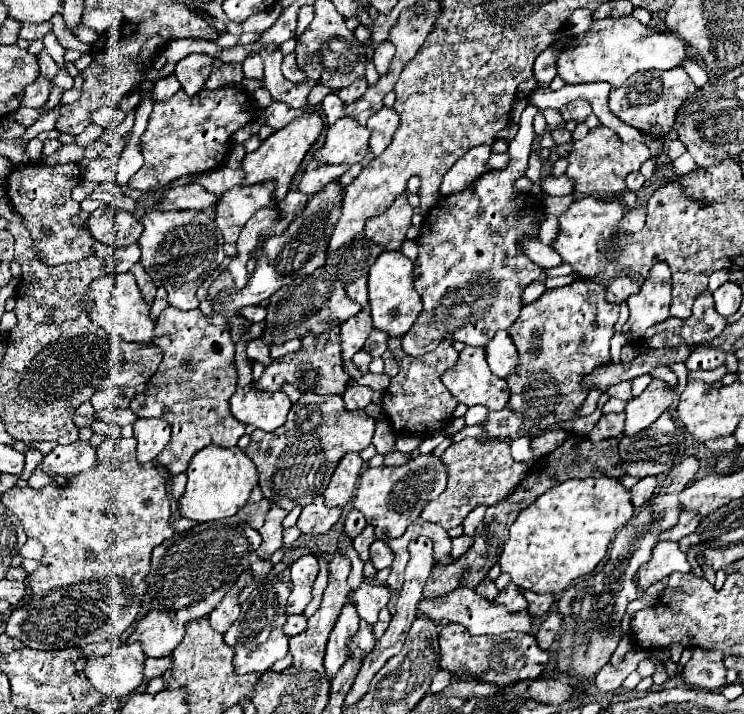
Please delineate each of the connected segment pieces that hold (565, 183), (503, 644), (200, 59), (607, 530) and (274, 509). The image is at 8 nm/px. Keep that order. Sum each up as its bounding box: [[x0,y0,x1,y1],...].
[[541,175,575,195],[439,625,549,685],[175,53,211,97],[499,477,633,593],[257,505,287,559]]

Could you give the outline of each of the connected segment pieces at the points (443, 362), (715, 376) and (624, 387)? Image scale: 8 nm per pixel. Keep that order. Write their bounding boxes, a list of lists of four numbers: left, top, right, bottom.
[[383,339,459,435],[689,365,727,383],[607,381,633,401]]

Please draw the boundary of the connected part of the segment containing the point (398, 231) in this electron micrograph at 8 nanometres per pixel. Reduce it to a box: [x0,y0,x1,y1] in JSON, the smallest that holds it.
[365,195,413,251]

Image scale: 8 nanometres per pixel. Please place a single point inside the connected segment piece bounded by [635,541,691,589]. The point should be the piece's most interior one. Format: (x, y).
(667, 558)

